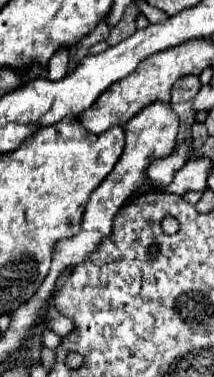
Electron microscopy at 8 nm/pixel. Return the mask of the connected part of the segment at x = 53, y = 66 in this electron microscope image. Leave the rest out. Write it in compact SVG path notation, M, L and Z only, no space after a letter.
M60 48L48 62L48 76L64 76L68 68L68 50Z

